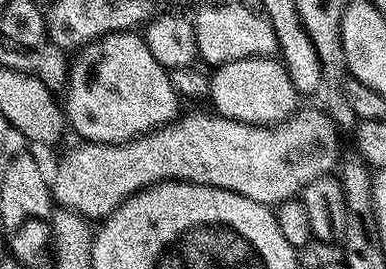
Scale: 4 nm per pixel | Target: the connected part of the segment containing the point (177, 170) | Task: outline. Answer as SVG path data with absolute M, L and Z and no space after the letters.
M296 109L291 117L275 126L245 124L222 118L214 112L184 113L166 126L151 130L131 142L83 142L60 160L59 167L55 170L55 178L53 174L50 179L54 205L77 212L88 220L102 220L113 213L126 198L132 198L149 186L158 186L160 182L194 182L196 186L215 186L219 190L228 190L264 204L278 204L294 199L313 180L328 177L341 162L341 131L335 121L322 109L303 109Z

